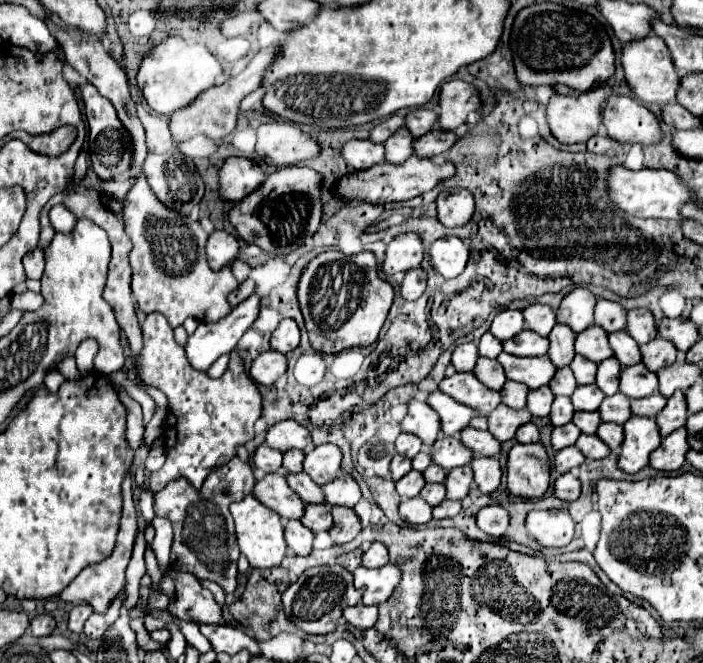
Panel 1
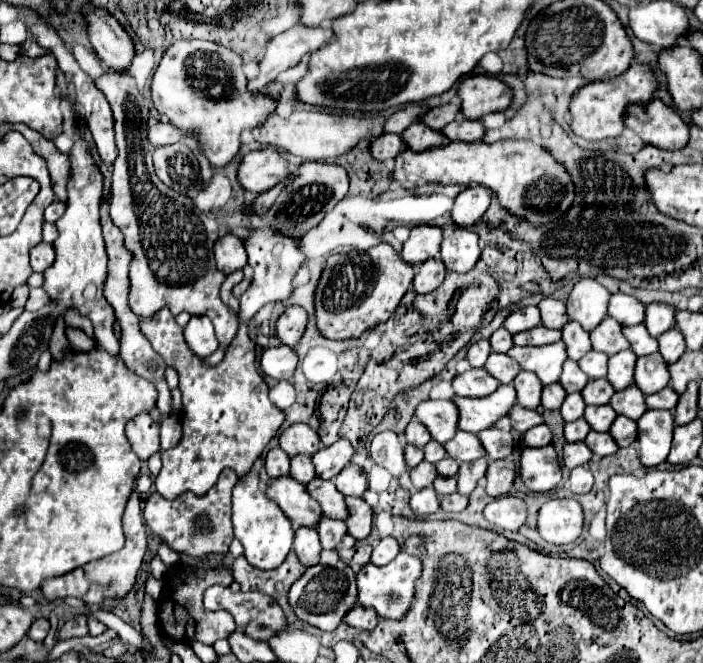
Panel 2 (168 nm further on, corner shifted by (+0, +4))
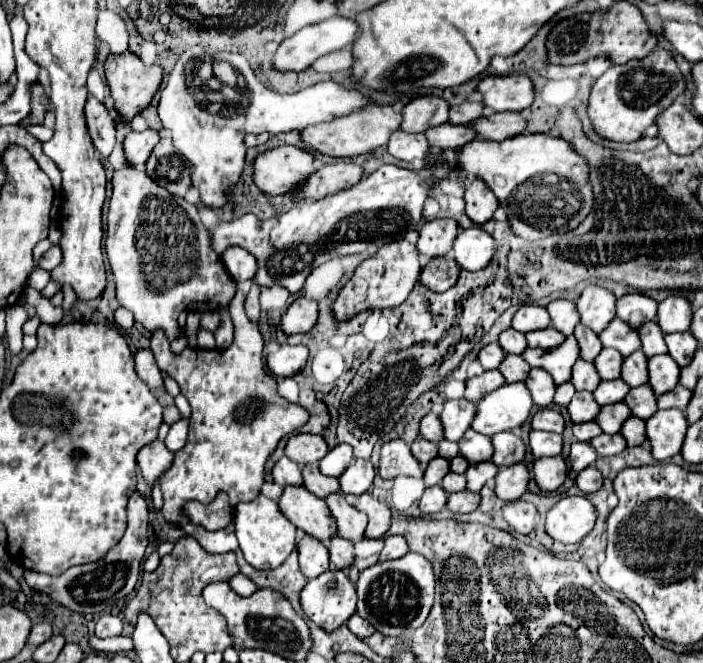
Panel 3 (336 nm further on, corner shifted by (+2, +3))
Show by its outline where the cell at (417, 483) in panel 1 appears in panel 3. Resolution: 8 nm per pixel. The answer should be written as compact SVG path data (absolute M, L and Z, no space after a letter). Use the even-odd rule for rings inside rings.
M437 457L437 459L433 459L433 461L425 467L423 481L425 481L427 487L437 485L437 483L441 483L441 479L443 479L447 473L449 473L449 461Z

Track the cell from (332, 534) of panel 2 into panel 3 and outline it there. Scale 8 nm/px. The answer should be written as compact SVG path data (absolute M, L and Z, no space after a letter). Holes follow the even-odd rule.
M335 535L333 541L329 541L329 555L331 555L331 563L337 569L345 569L353 563L353 543Z

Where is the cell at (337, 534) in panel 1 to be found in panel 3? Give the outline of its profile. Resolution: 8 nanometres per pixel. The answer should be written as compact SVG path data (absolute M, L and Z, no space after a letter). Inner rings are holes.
M369 493L347 495L345 499L355 509L367 513L369 523L367 523L367 529L365 529L365 537L367 539L381 539L385 535L385 531L389 529L389 521L391 521L389 507L385 503L381 503L379 499L373 499Z

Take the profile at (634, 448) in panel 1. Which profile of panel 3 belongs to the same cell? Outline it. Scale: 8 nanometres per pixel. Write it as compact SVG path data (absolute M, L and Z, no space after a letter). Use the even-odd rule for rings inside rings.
M659 409L647 421L647 439L651 443L651 455L655 461L667 461L681 451L687 421L685 413L679 409Z

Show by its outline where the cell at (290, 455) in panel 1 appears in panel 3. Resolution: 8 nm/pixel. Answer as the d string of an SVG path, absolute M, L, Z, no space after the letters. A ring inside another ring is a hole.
M309 463L303 467L303 485L319 499L327 497L333 491L339 491L339 481L335 477L325 477L319 471L317 463Z

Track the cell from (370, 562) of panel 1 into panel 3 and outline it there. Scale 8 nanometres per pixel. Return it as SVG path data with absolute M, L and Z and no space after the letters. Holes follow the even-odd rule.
M389 535L389 537L385 539L385 547L383 547L381 555L379 555L379 561L399 559L399 557L403 557L407 551L409 551L409 547L407 547L407 543L405 543L405 539L403 539L401 535Z

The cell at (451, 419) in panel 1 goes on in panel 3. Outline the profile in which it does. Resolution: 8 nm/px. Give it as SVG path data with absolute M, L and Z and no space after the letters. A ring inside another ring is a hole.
M509 383L485 395L485 399L477 403L477 415L471 429L483 435L509 431L523 425L531 409L533 401L525 383Z

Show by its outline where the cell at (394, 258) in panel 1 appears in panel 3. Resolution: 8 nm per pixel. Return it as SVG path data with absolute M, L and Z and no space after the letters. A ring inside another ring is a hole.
M433 219L427 221L419 229L419 239L415 243L419 255L431 259L431 257L443 257L451 251L453 239L457 235L457 221L453 219Z

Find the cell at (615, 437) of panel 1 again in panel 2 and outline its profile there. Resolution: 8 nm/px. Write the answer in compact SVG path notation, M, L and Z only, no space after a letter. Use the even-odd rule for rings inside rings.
M617 416L617 420L611 426L611 436L615 438L615 442L623 448L629 446L637 440L637 422L627 418L627 416Z

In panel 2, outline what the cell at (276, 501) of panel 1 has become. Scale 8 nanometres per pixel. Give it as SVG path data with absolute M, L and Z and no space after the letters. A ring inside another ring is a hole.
M291 476L271 480L267 488L267 496L277 502L283 514L293 522L295 528L299 526L317 526L323 518L323 510L315 498L307 494L307 488L295 482Z

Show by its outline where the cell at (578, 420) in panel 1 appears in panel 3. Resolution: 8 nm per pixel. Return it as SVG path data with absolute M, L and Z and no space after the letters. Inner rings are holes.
M611 403L601 407L601 411L595 417L595 423L603 429L603 433L619 433L621 423L631 417L631 411L625 403Z

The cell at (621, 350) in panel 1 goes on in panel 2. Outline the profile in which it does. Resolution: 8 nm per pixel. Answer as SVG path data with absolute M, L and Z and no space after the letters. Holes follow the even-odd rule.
M637 324L637 326L629 326L629 328L623 328L623 334L627 336L627 340L631 342L631 348L635 350L637 356L649 356L649 354L655 354L659 350L659 342L657 338L653 338L645 324Z

